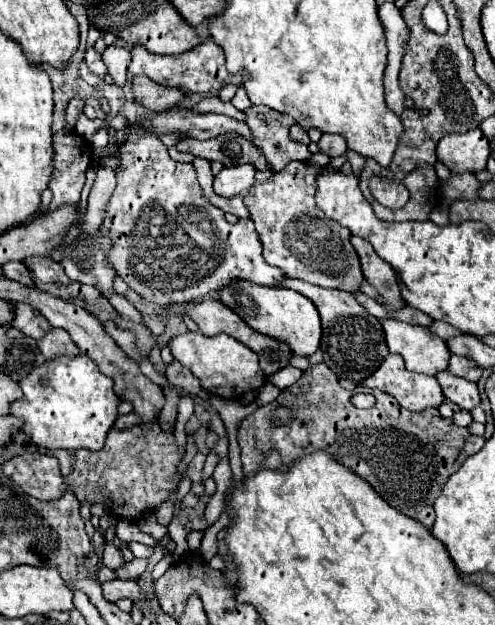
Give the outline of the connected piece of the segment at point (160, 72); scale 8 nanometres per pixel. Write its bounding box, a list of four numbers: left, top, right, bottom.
[128,37,238,93]

